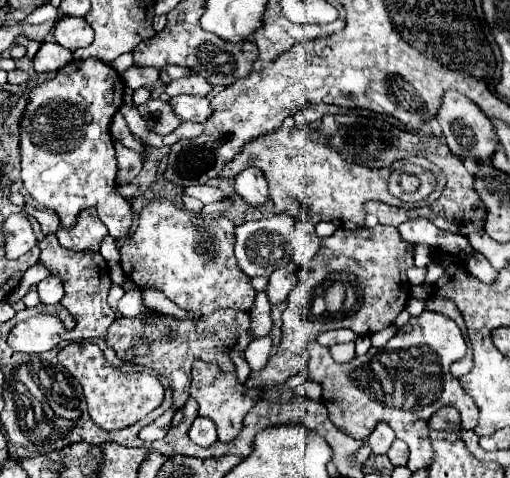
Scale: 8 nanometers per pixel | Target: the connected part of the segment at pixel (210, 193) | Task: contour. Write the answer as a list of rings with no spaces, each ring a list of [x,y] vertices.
[[[188,186],[184,188],[186,196],[198,198],[202,204],[210,204],[210,202],[218,202],[218,198],[224,198],[224,192],[212,186]]]

